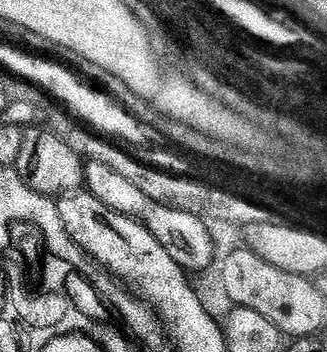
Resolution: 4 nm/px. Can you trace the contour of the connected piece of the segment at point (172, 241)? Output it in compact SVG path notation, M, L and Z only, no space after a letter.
M89 161L84 169L84 182L86 189L98 196L102 204L114 208L120 214L126 214L129 218L139 220L147 226L148 231L153 234L174 256L174 260L184 267L185 271L200 270L208 261L214 257L212 238L208 235L206 224L202 217L197 216L185 208L171 208L164 204L152 204L138 187L130 184L125 176L119 172L114 172L113 168L106 164Z

